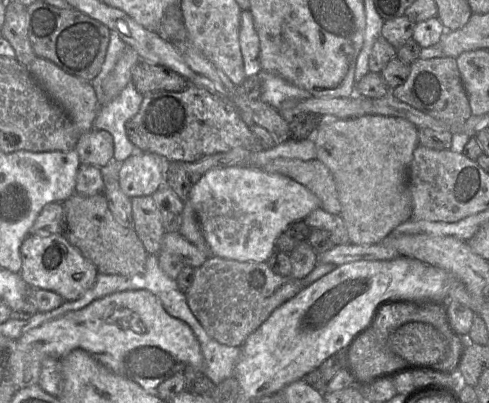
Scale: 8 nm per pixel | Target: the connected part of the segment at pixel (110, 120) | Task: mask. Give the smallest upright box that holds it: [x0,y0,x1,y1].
[93,81,143,162]

